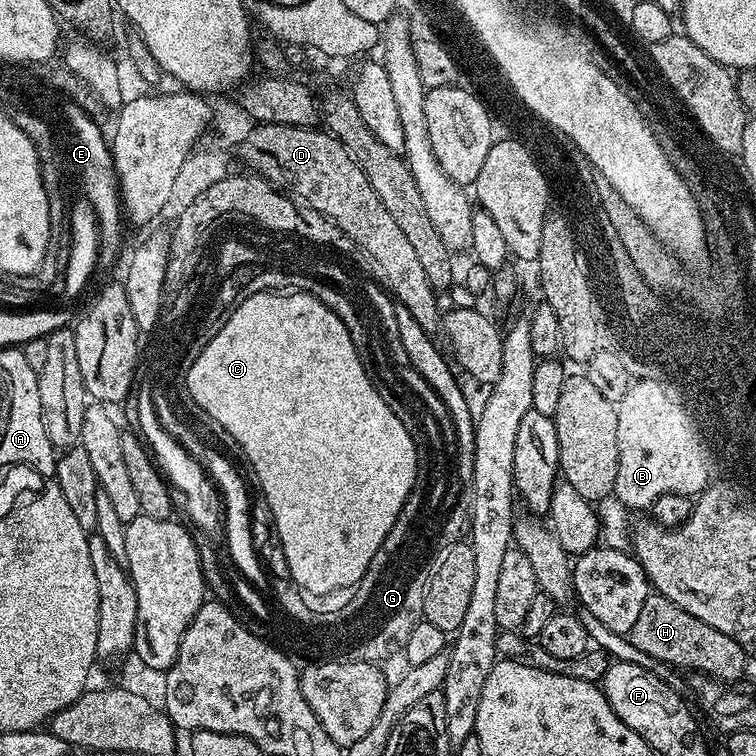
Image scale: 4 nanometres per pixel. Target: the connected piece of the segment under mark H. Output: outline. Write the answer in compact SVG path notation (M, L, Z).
M649 594L646 602L642 602L642 610L638 610L626 640L652 660L661 660L676 668L688 668L689 673L703 672L716 682L740 682L736 680L743 678L744 667L749 660L744 648L738 646L730 634L722 634L722 630L706 626L702 618L694 618L694 614L682 610L682 606L659 594Z

